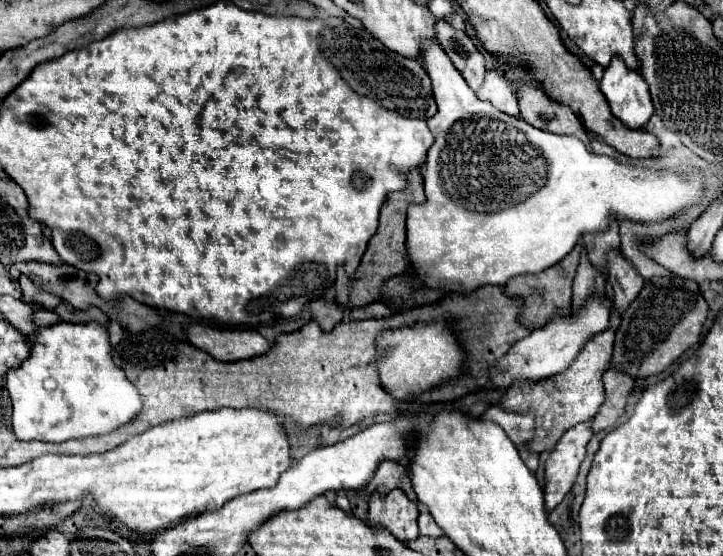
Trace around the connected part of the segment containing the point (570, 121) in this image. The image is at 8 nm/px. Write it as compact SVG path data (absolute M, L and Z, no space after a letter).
M521 85L517 87L521 119L529 125L557 133L557 135L575 135L589 147L589 133L585 131L579 117L567 107L557 101L551 101L539 87Z

